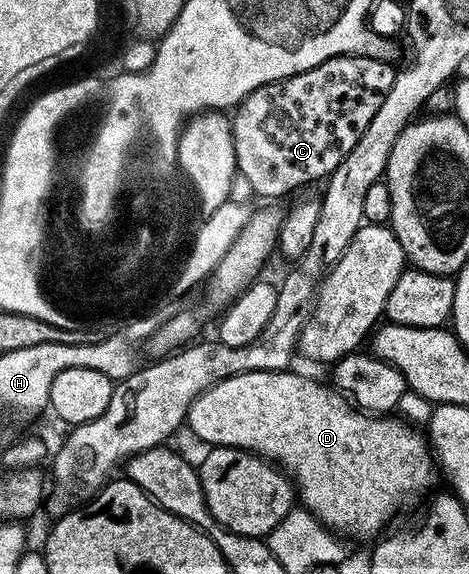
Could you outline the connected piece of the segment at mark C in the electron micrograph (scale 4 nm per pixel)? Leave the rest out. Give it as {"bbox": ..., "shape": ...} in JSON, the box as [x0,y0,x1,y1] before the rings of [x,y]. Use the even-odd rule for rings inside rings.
{"bbox":[230,54,396,200],"shape":[[[346,54],[281,82],[254,88],[254,92],[246,95],[235,107],[230,118],[239,177],[250,182],[257,199],[268,198],[264,200],[276,200],[272,198],[280,198],[306,182],[327,179],[334,168],[342,164],[350,148],[358,144],[362,132],[366,132],[366,124],[370,124],[374,112],[382,108],[382,100],[386,100],[386,92],[390,92],[390,84],[394,84],[395,79],[396,70],[389,63]]]}

